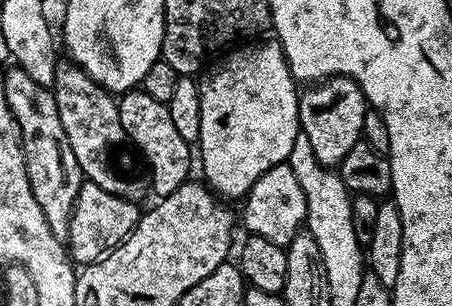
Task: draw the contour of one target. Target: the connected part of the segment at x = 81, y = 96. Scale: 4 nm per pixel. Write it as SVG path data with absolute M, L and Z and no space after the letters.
M71 62L57 63L51 89L58 106L58 118L62 118L62 130L66 130L66 138L70 138L70 150L74 150L74 158L78 158L78 166L84 171L85 177L102 186L102 190L110 190L110 194L120 196L123 200L140 202L144 188L146 192L145 181L119 180L108 161L112 156L112 147L126 140L117 97Z

